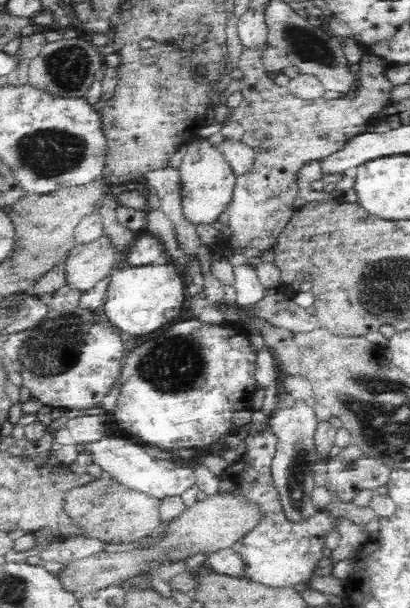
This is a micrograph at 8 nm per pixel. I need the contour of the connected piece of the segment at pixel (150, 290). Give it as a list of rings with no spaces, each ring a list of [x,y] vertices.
[[[170,260],[166,264],[150,264],[138,268],[128,265],[114,270],[105,293],[104,315],[110,320],[115,331],[124,331],[132,337],[148,335],[156,329],[172,323],[182,311],[186,297],[182,271]]]

